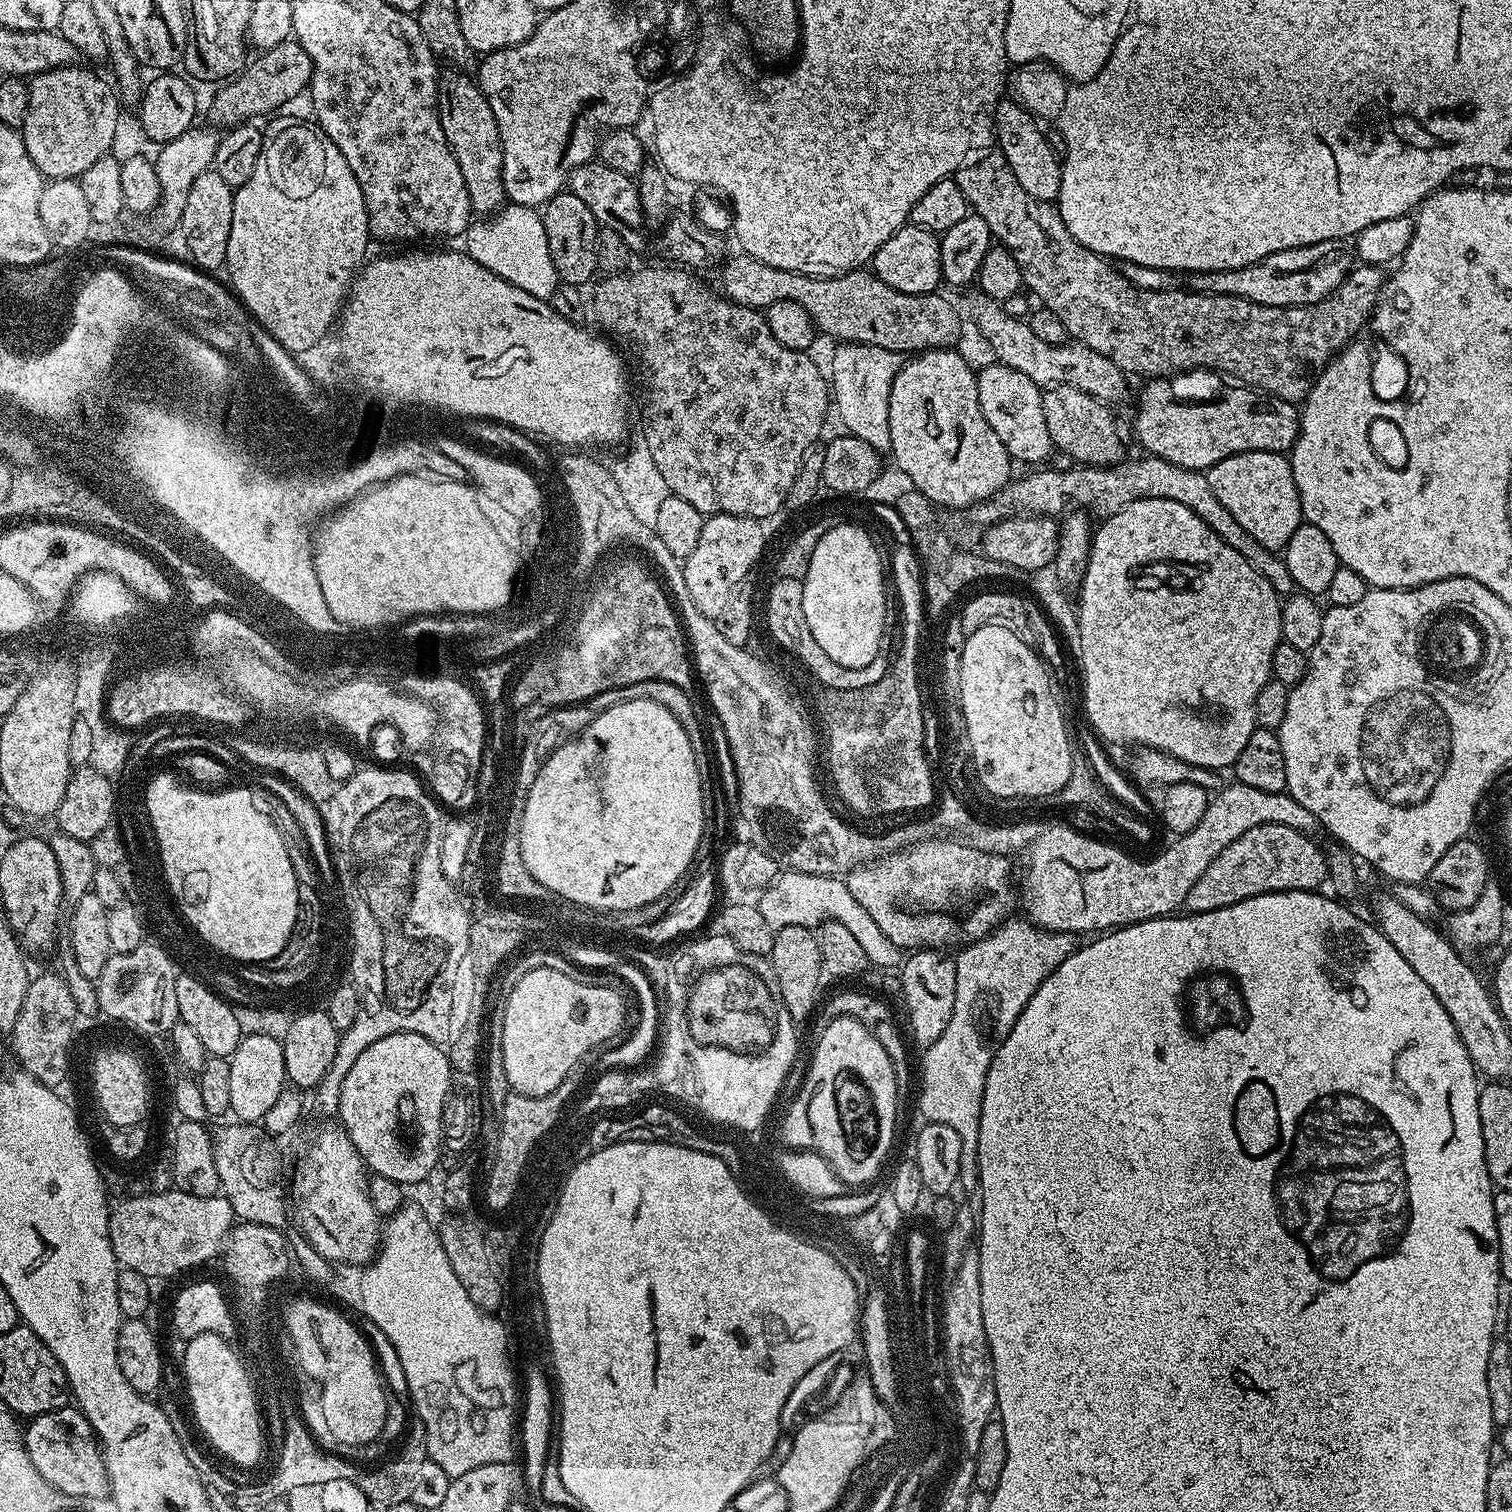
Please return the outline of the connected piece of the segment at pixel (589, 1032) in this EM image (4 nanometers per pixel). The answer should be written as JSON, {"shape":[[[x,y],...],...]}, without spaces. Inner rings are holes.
{"shape":[[[539,968],[538,970],[530,970],[527,976],[523,976],[522,979],[514,986],[514,990],[511,990],[509,1000],[505,1006],[505,1018],[504,1025],[502,1026],[502,1062],[504,1063],[504,1072],[508,1079],[508,1087],[512,1092],[521,1092],[527,1096],[545,1096],[550,1094],[550,1090],[554,1090],[561,1082],[568,1076],[573,1075],[575,1066],[579,1060],[583,1061],[586,1057],[586,1050],[588,1044],[596,1044],[596,1040],[604,1040],[605,1036],[612,1033],[613,1028],[616,1028],[616,1024],[620,1024],[620,999],[617,996],[611,996],[606,990],[601,988],[584,988],[584,984],[578,982],[575,984],[570,978],[565,978],[562,974],[557,974],[555,970],[546,970],[545,968]]]}

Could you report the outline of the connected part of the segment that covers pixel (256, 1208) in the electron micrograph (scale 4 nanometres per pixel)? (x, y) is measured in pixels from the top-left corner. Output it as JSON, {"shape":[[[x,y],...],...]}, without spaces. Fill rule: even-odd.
{"shape":[[[231,1122],[213,1131],[214,1164],[217,1167],[221,1193],[231,1204],[233,1215],[243,1223],[284,1226],[288,1215],[286,1188],[280,1185],[282,1166],[273,1137],[258,1124]]]}

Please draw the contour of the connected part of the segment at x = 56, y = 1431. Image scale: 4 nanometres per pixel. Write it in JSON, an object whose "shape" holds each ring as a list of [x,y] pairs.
{"shape":[[[59,1408],[31,1417],[27,1424],[23,1429],[24,1449],[30,1454],[30,1462],[34,1462],[34,1470],[38,1470],[38,1474],[42,1474],[50,1486],[69,1498],[81,1496],[84,1500],[96,1500],[99,1496],[109,1495],[110,1485],[100,1442],[96,1439],[96,1431],[79,1408]]]}

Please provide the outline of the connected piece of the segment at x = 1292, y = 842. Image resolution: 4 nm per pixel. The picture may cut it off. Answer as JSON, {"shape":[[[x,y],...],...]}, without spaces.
{"shape":[[[1263,824],[1246,830],[1242,838],[1234,838],[1194,886],[1186,894],[1183,911],[1188,914],[1222,910],[1246,898],[1271,892],[1310,892],[1319,889],[1328,876],[1328,863],[1324,861],[1321,845],[1311,836],[1290,830],[1285,824]]]}

